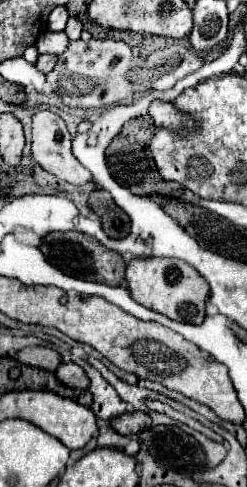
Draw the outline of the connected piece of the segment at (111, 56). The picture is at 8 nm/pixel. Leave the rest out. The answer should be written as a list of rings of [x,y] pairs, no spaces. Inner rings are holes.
[[[75,40],[69,42],[63,54],[57,56],[55,70],[51,70],[47,76],[47,82],[51,84],[53,92],[63,100],[65,106],[75,108],[103,108],[103,106],[115,106],[119,102],[125,102],[137,92],[145,90],[167,90],[183,76],[195,72],[201,68],[207,60],[213,60],[219,56],[219,50],[197,54],[193,48],[177,42],[171,44],[165,54],[153,54],[153,62],[149,60],[135,60],[131,56],[131,48],[121,40]]]

